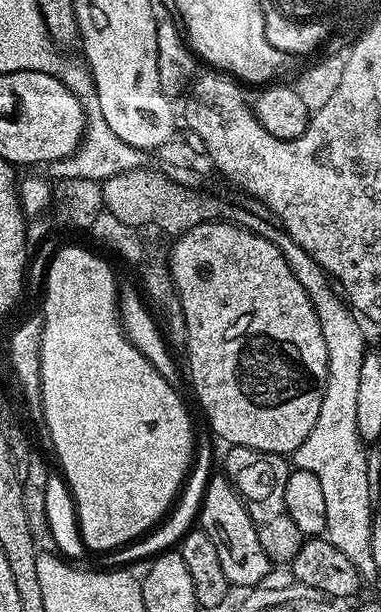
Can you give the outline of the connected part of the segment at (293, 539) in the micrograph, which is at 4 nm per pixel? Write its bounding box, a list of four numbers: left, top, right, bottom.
[224,446,303,563]

